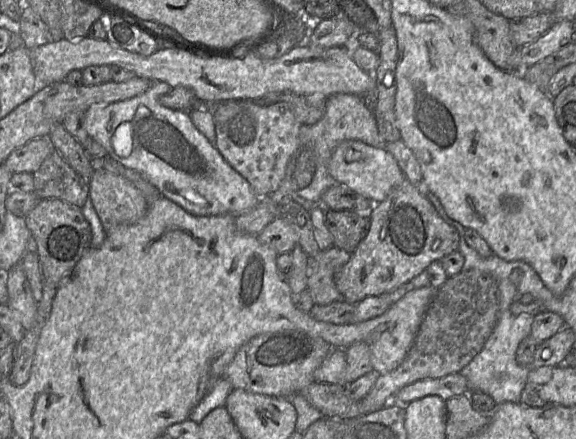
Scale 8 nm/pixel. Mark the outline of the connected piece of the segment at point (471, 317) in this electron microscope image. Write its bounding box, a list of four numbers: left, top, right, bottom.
[358,269,499,415]

